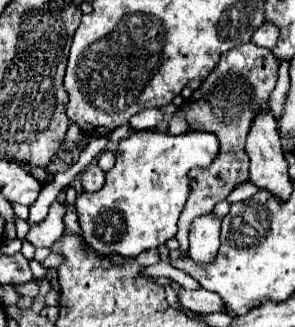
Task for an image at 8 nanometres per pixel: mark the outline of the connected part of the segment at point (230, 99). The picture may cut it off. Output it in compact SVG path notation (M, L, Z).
M251 42L239 44L225 54L225 62L217 64L213 74L209 74L207 80L201 84L203 88L195 90L193 96L185 102L185 106L177 108L175 118L171 118L167 128L169 134L183 134L189 130L207 130L207 132L213 132L221 144L219 156L209 168L205 170L195 168L189 174L193 178L193 192L181 212L181 218L177 224L179 230L175 236L179 240L179 250L183 254L189 248L187 236L193 220L199 218L201 214L211 212L213 206L225 200L239 182L245 182L249 178L249 156L245 152L245 138L253 118L263 108L269 108L267 98L275 88L277 68L279 68L279 60L275 60L271 50L255 46Z

